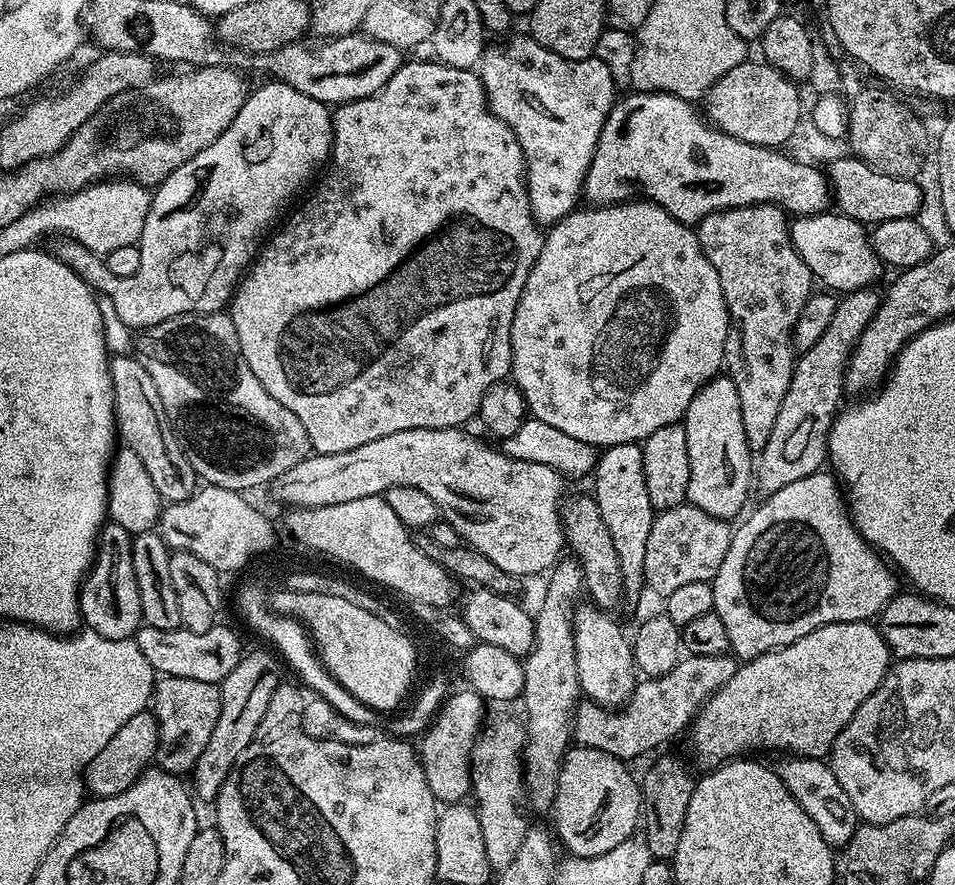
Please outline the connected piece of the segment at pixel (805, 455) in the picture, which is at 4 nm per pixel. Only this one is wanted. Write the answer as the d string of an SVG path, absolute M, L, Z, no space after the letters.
M875 287L860 288L841 295L836 302L834 318L830 318L830 326L826 326L822 338L818 338L810 350L799 353L793 363L790 390L786 390L786 398L782 398L774 430L770 430L770 438L766 438L766 446L758 453L754 464L754 484L764 494L782 490L782 486L790 486L790 482L798 482L798 478L806 478L825 467L828 432L838 415L836 403L842 397L844 370L852 358L856 340L864 333L864 328L870 326L881 304L881 293L876 291Z

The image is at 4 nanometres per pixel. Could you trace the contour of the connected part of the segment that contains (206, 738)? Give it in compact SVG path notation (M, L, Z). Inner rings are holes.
M162 676L157 679L151 703L159 736L155 763L165 772L191 773L202 750L206 750L206 742L210 742L210 734L214 734L214 726L221 713L219 685L190 678Z

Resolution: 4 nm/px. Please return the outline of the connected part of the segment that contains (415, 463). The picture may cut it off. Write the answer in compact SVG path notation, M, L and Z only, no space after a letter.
M463 427L459 428L419 428L418 430L402 430L398 434L386 434L386 438L378 438L370 442L366 449L368 455L368 472L376 479L377 489L387 490L390 488L417 488L422 490L422 494L434 498L434 502L440 507L443 519L448 519L448 524L461 536L463 543L472 547L476 552L486 554L494 566L506 570L506 574L523 578L523 576L536 576L539 572L547 573L561 559L565 551L564 543L564 525L560 522L560 513L562 511L562 499L560 495L564 492L565 477L555 472L550 466L542 466L538 462L522 462L521 460L512 460L499 447L491 448L488 444L479 444L470 433L464 432Z

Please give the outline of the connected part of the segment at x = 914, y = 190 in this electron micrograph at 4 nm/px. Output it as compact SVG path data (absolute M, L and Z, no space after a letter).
M852 154L834 161L826 168L826 175L835 211L865 226L875 226L894 218L915 217L920 208L920 188L915 179L887 177L886 174L876 173L866 161Z

